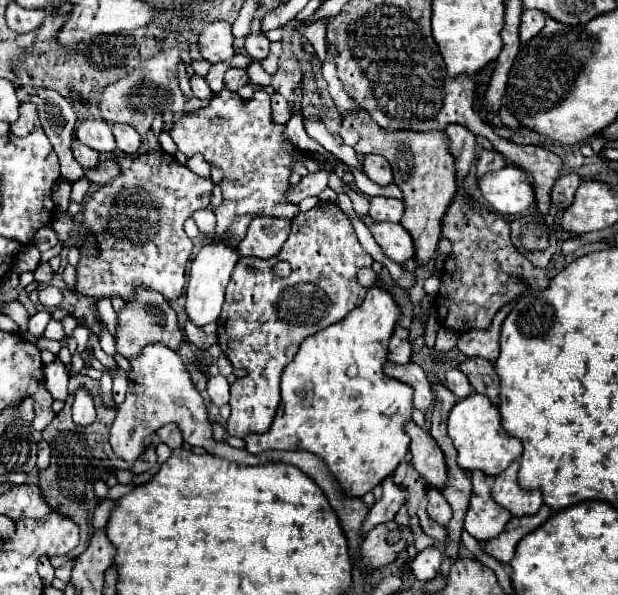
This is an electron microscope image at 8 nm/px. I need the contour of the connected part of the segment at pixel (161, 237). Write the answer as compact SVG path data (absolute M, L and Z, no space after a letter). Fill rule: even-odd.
M163 150L139 156L125 156L119 158L123 174L111 180L107 186L97 188L91 192L85 204L85 218L81 236L87 230L93 230L99 240L101 256L97 258L81 258L77 266L77 292L93 298L113 298L119 296L123 300L133 300L139 288L155 290L165 300L173 302L181 296L185 286L185 266L191 258L193 242L187 238L183 224L189 220L197 210L209 206L209 196L213 190L213 182L193 174L187 166L179 164L173 156L165 154Z

